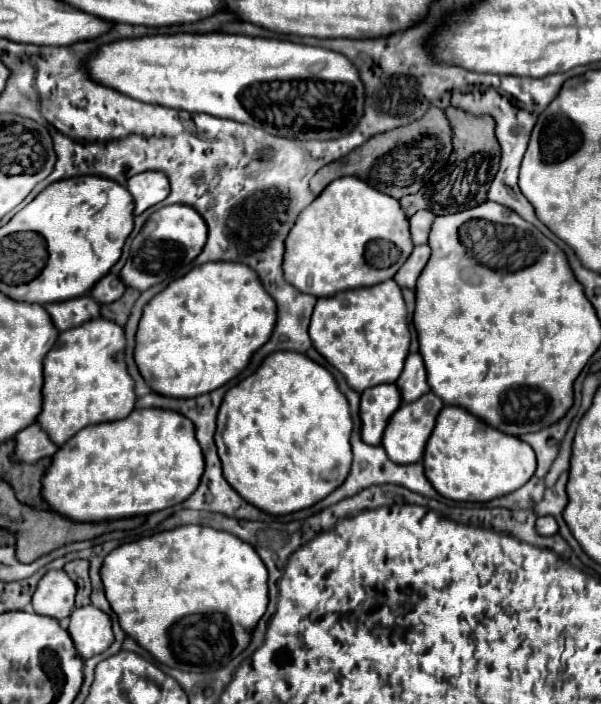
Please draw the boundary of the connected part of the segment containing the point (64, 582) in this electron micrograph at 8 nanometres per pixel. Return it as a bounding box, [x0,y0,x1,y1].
[33,570,77,620]

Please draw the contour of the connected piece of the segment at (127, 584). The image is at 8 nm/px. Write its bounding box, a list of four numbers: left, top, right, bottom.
[101,526,269,672]

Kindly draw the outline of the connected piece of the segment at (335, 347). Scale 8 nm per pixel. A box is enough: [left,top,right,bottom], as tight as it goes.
[309,280,411,392]

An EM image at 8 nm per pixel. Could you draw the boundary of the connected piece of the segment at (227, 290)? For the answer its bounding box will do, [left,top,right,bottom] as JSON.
[135,262,277,398]

